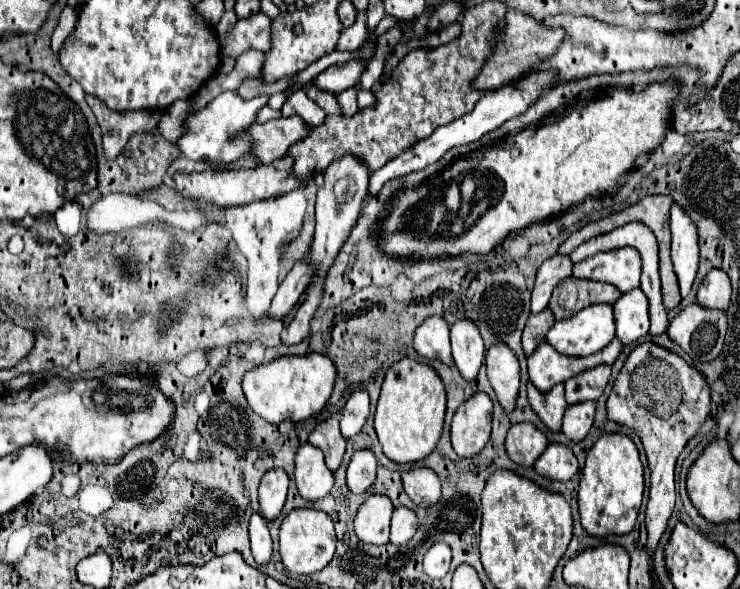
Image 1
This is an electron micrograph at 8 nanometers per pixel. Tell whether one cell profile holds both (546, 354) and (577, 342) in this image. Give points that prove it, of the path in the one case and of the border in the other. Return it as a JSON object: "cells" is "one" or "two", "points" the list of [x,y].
{"cells":"two","points":[[545,340],[563,355],[586,357],[600,351],[616,338]]}

